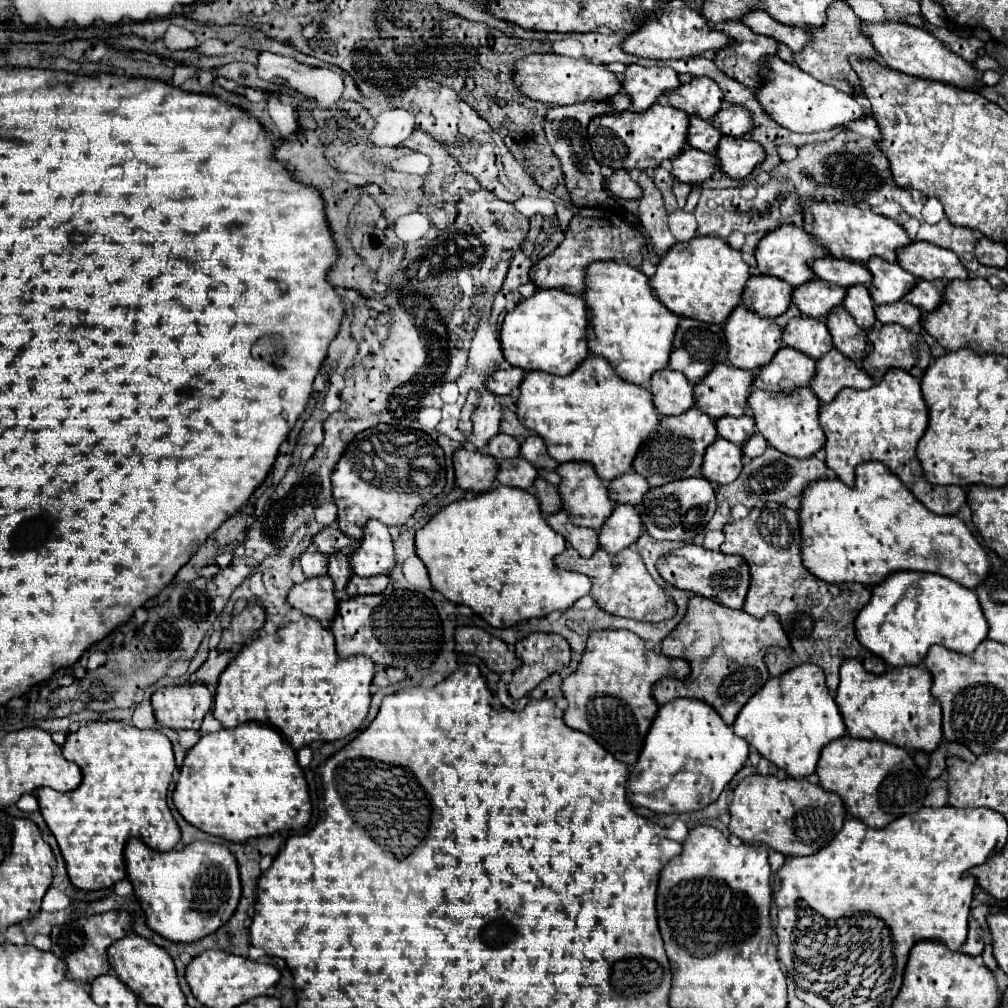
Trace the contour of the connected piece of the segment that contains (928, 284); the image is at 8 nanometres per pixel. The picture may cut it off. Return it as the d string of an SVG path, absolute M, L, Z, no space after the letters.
M919 280L905 296L903 300L911 302L913 306L917 306L923 312L931 312L937 308L937 304L943 298L943 280Z

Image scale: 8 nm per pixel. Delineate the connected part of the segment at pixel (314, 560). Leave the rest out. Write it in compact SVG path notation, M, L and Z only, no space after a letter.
M303 552L303 554L299 556L299 562L301 562L303 574L305 574L307 578L327 574L327 556L321 554L321 552Z

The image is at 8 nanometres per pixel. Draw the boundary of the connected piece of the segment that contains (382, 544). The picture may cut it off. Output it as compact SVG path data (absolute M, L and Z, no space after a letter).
M369 520L363 528L361 546L351 556L351 568L357 576L387 574L395 566L393 540L389 528L377 520Z

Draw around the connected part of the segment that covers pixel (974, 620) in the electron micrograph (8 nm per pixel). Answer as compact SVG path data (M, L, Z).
M893 572L873 588L871 602L855 620L857 640L891 666L917 666L933 644L969 654L987 638L987 622L975 590L941 574Z

